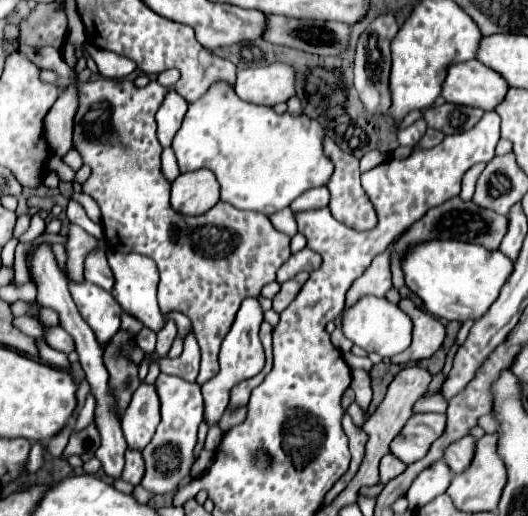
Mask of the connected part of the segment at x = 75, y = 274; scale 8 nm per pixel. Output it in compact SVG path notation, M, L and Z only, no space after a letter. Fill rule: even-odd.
M70 224L68 236L66 236L66 250L68 250L68 262L66 262L66 274L72 282L84 282L84 258L86 254L98 246L96 238L84 232L80 226Z

